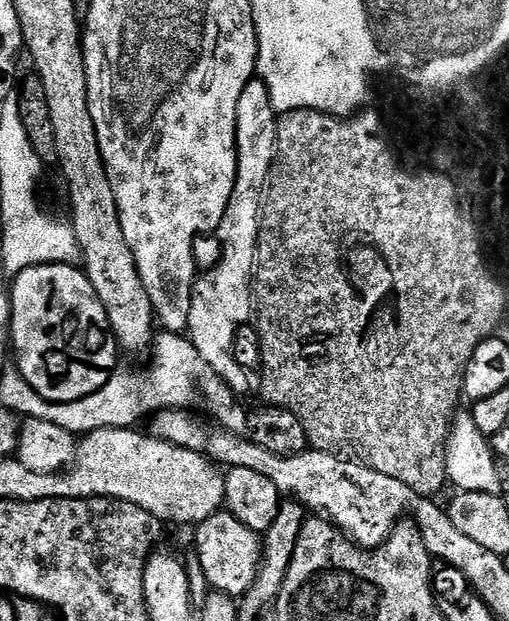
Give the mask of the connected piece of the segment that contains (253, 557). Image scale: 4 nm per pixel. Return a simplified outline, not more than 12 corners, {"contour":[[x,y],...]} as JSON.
{"contour":[[227,510],[195,529],[208,588],[244,597],[261,533]]}

